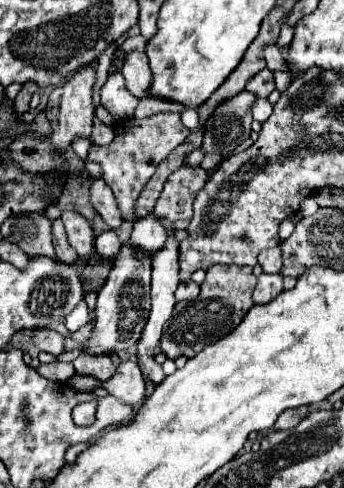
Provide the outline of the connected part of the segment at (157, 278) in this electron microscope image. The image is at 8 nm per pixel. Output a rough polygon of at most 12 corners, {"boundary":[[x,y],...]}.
{"boundary":[[174,232],[152,260],[152,310],[138,342],[138,364],[158,386],[154,348],[176,304],[178,240]]}

